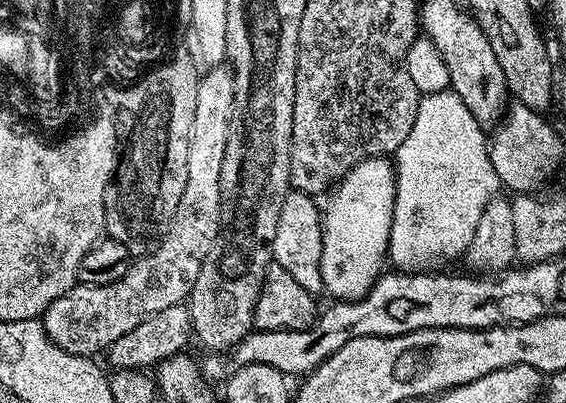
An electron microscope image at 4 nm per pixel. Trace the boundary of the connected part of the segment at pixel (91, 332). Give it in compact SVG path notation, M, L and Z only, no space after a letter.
M226 65L212 66L200 77L197 112L189 140L189 168L181 204L152 253L136 257L121 280L104 286L76 284L65 296L53 300L41 315L48 339L70 354L99 356L115 340L142 321L179 303L186 303L202 261L217 240L221 220L221 160L233 112L235 78Z

